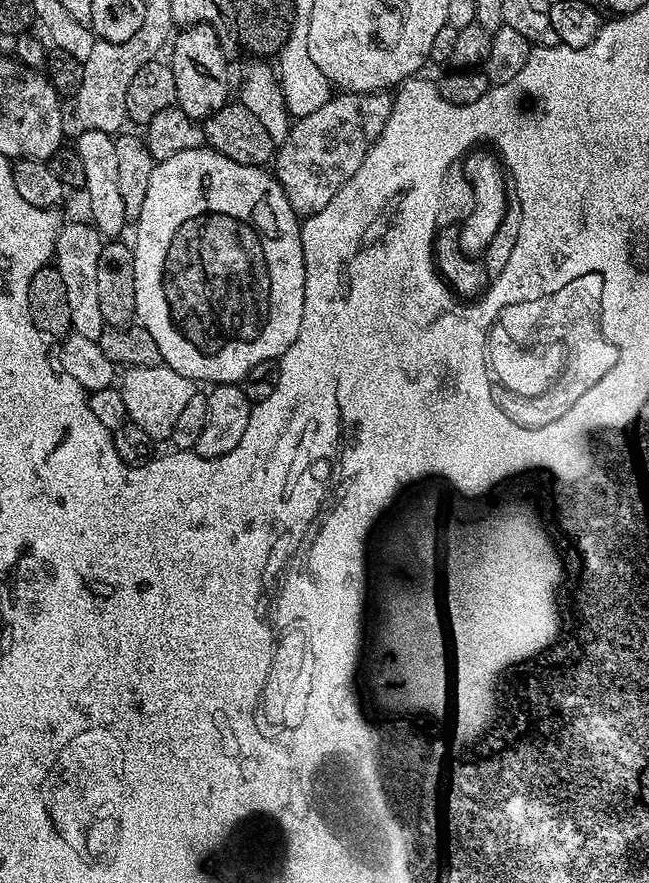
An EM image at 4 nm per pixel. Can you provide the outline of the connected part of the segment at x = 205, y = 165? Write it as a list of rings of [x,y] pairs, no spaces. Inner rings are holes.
[[[207,146],[194,150],[182,150],[174,158],[159,161],[150,174],[150,186],[146,186],[146,199],[142,201],[140,217],[134,221],[136,244],[134,254],[134,302],[139,327],[150,330],[164,363],[186,378],[197,382],[205,380],[208,386],[240,384],[263,360],[279,361],[294,338],[298,338],[304,309],[304,247],[300,237],[301,217],[290,206],[290,198],[282,190],[271,171],[254,164],[239,164]]]

